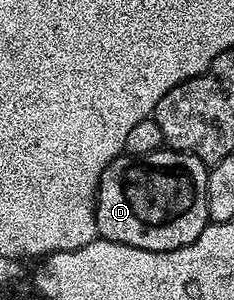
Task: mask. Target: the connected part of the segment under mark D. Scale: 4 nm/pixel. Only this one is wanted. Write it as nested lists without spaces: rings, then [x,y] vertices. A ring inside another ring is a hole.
[[[169,149],[137,157],[123,153],[112,160],[100,177],[98,192],[94,198],[94,216],[99,236],[113,243],[149,251],[180,249],[196,241],[207,223],[211,222],[208,213],[207,164],[201,163],[195,155]]]

